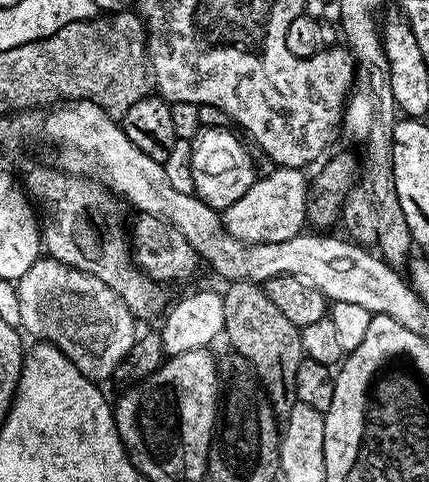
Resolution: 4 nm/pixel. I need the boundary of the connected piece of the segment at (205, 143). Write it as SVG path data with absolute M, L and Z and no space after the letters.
M227 126L223 128L200 127L198 134L191 141L191 165L193 166L195 195L216 210L233 206L233 202L237 202L237 198L241 198L241 194L245 194L245 190L252 188L256 181L253 162L248 152L248 145L243 145L230 130L231 128Z

